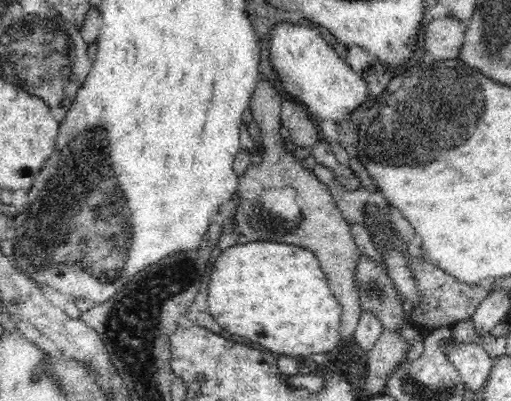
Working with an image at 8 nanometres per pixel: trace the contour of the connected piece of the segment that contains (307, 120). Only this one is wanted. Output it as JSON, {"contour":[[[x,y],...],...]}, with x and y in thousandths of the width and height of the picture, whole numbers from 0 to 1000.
{"contour":[[[569,244],[556,247],[550,257],[550,307],[564,319],[568,352],[577,367],[613,377],[614,357],[628,337],[618,324],[618,304],[591,259]]]}

